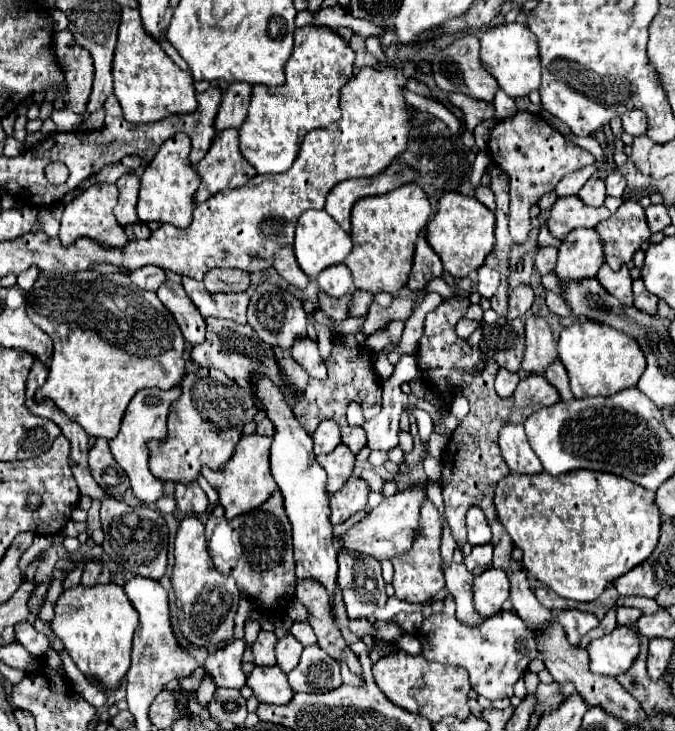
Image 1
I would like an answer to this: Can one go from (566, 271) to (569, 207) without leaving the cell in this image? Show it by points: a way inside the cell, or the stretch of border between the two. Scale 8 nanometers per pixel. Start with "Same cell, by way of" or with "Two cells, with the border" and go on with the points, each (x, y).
Two cells, with the border (561, 240), (564, 240), (565, 236), (569, 232), (572, 232), (573, 230), (579, 228), (595, 229)

